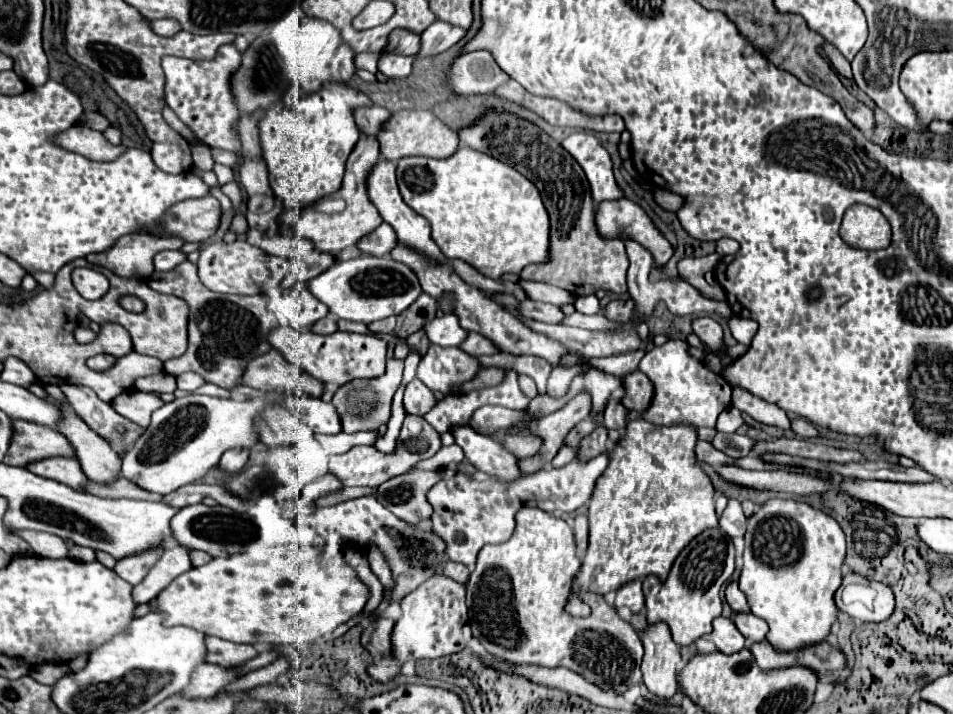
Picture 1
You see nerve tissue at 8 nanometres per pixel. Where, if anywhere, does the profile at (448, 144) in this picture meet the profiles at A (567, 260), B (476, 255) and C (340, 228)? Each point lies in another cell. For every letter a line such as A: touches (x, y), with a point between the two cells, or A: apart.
A: touches (458, 138)
B: touches (428, 156)
C: touches (378, 147)

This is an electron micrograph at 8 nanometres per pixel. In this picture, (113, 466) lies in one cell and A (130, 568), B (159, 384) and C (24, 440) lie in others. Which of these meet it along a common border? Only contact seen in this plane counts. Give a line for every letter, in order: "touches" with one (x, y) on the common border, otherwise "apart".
A: apart
B: apart
C: touches (69, 442)

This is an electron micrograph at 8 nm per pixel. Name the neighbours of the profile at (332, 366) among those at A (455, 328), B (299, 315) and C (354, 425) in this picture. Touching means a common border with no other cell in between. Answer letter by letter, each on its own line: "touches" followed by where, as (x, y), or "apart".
A: apart
B: touches (292, 328)
C: touches (364, 379)

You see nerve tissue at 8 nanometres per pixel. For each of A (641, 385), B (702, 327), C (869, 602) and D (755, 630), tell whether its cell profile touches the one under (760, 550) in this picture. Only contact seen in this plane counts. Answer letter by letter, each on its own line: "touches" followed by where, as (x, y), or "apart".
A: apart
B: apart
C: touches (835, 593)
D: touches (763, 620)

